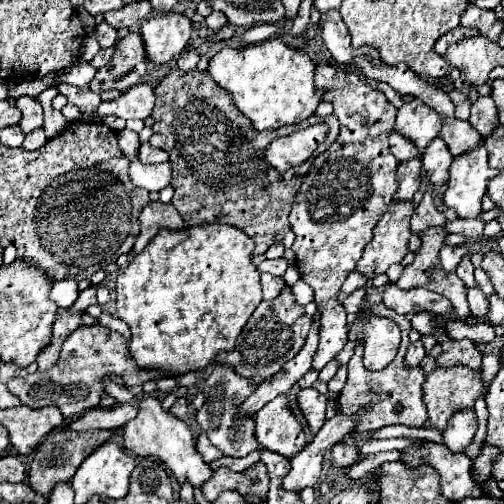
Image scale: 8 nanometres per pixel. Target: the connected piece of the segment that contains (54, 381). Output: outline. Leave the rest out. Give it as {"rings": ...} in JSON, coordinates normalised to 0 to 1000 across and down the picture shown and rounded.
{"rings":[[[157,647],[137,675],[125,683],[121,710],[109,726],[97,734],[73,734],[69,742],[58,742],[54,750],[22,750],[14,758],[14,770],[22,782],[30,782],[50,806],[58,810],[89,810],[89,806],[113,806],[129,833],[149,829],[153,821],[181,813],[196,806],[196,786],[204,778],[204,746],[212,742],[236,742],[248,750],[252,766],[268,766],[304,754],[304,738],[272,738],[272,722],[260,714],[260,706],[248,675],[234,659],[220,659],[208,647]]]}

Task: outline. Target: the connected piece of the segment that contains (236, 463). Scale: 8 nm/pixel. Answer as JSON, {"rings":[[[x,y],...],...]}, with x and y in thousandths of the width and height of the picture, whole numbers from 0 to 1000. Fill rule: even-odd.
{"rings":[[[502,893],[498,901],[490,901],[486,909],[454,909],[454,905],[438,905],[435,913],[427,913],[423,921],[419,921],[419,929],[435,929],[435,925],[450,925],[450,929],[458,929],[458,933],[470,933],[470,937],[482,937],[486,929],[494,929],[498,921],[506,921],[506,917],[514,917],[518,913],[518,893]]]}

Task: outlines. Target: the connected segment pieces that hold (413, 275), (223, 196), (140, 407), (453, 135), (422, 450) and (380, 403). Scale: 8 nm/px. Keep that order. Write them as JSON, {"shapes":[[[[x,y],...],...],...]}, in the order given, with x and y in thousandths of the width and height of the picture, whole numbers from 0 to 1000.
{"shapes":[[[[851,452],[835,464],[839,484],[823,504],[823,516],[804,528],[796,552],[788,556],[792,571],[823,571],[827,563],[843,563],[847,575],[879,583],[895,595],[903,611],[903,627],[919,635],[931,627],[931,603],[923,591],[923,563],[907,544],[887,544],[871,528],[871,496],[879,488],[887,460],[871,452]]],[[[343,139],[315,163],[308,190],[312,198],[300,222],[308,242],[296,286],[335,302],[343,329],[339,369],[347,373],[339,405],[363,429],[367,448],[391,448],[395,433],[399,444],[438,440],[466,448],[502,472],[502,508],[526,504],[538,484],[558,480],[573,456],[569,429],[581,393],[617,321],[597,325],[585,341],[550,345],[522,313],[522,298],[550,270],[550,258],[506,258],[466,206],[458,206],[458,190],[450,190],[411,143],[383,139],[359,147]]],[[[288,786],[268,802],[272,802],[272,825],[244,845],[244,881],[252,897],[284,909],[312,909],[339,933],[343,944],[351,944],[355,956],[375,952],[383,964],[403,964],[403,952],[419,944],[419,929],[403,917],[395,897],[387,893],[375,845],[351,825],[343,825],[335,813],[323,813],[312,790]]],[[[879,234],[875,274],[883,278],[887,294],[895,298],[895,306],[903,313],[942,302],[950,294],[950,286],[958,282],[950,262],[942,262],[942,254],[935,254],[931,242],[907,238],[907,234]]],[[[841,875],[800,893],[800,917],[855,921],[875,940],[875,980],[907,996],[925,986],[954,984],[954,968],[935,952],[935,913],[927,901],[899,901],[883,881]]],[[[744,603],[736,607],[732,615],[740,615],[744,627],[764,627],[764,631],[776,631],[784,643],[792,643],[796,651],[796,663],[800,663],[800,679],[794,681],[792,698],[784,706],[784,714],[756,738],[736,738],[720,726],[720,683],[708,683],[704,687],[704,702],[700,710],[692,714],[688,722],[688,758],[685,758],[685,770],[677,774],[673,790],[669,790],[669,802],[673,802],[673,813],[677,817],[708,817],[716,810],[716,802],[732,802],[736,794],[736,778],[756,778],[760,790],[756,794],[744,794],[744,806],[736,813],[736,821],[720,825],[712,833],[712,845],[708,853],[712,857],[724,857],[724,853],[744,853],[752,845],[768,845],[768,841],[804,841],[804,845],[839,845],[843,833],[847,833],[847,810],[843,810],[843,798],[839,798],[839,758],[843,758],[843,738],[839,730],[815,730],[804,722],[804,696],[812,688],[812,635],[804,627],[792,627],[784,619],[776,619],[772,611],[764,611],[760,603]]]]}

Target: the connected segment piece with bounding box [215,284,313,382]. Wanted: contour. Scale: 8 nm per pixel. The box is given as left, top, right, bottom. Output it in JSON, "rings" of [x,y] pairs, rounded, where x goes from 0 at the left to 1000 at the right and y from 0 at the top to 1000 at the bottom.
{"rings":[[[565,563],[565,571],[558,575],[558,583],[550,591],[522,595],[510,607],[510,615],[490,635],[482,659],[474,663],[462,698],[438,698],[427,710],[427,718],[458,722],[466,730],[466,738],[474,738],[478,746],[498,746],[502,754],[526,758],[546,738],[554,738],[554,730],[562,730],[562,722],[569,714],[577,714],[577,706],[585,706],[585,698],[593,698],[593,690],[601,690],[617,647],[621,647],[621,631],[609,627],[601,607],[593,607],[585,599],[577,567]]]}

